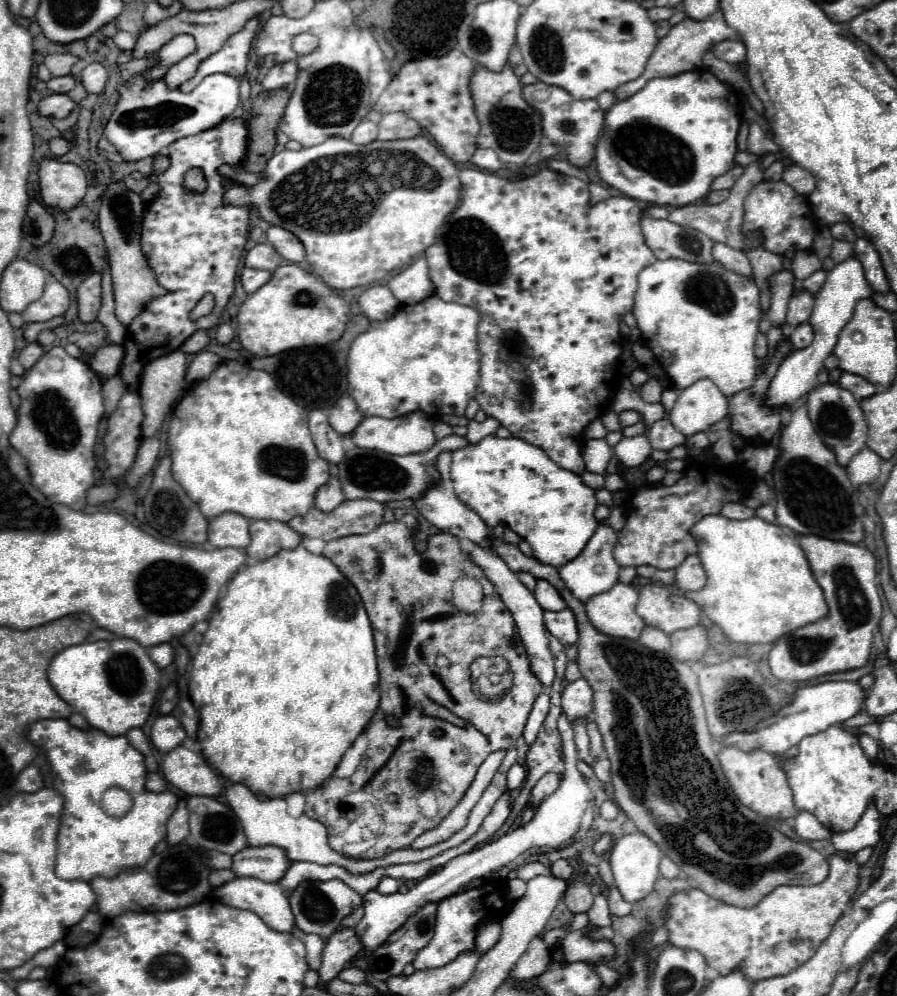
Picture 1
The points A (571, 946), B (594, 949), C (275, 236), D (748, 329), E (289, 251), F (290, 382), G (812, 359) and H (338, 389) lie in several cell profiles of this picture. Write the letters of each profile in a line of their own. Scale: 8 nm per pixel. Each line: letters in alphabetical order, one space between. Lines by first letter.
A B
C E
D
F H
G

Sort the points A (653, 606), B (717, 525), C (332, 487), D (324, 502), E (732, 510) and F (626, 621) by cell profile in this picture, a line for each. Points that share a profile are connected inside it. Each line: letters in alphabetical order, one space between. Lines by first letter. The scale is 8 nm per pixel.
A
B
C D
E
F

